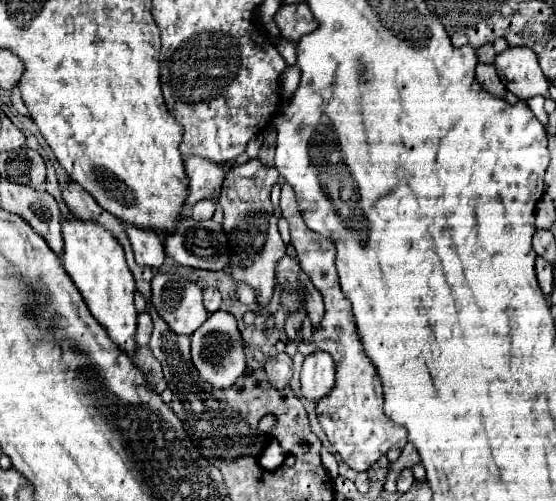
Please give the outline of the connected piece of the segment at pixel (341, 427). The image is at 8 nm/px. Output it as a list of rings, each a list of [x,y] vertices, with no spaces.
[[[283,183],[281,187],[281,211],[283,211],[283,217],[289,221],[291,245],[297,251],[301,269],[307,273],[315,289],[323,295],[323,303],[325,303],[325,317],[319,329],[315,329],[311,343],[303,343],[303,341],[299,343],[299,351],[303,355],[309,355],[313,351],[327,351],[333,357],[337,367],[335,387],[327,397],[323,397],[317,403],[317,417],[327,439],[333,443],[335,451],[343,457],[343,461],[355,471],[367,471],[381,455],[387,455],[391,447],[405,447],[407,431],[395,425],[383,413],[381,381],[375,373],[375,367],[361,351],[351,303],[347,303],[339,287],[337,269],[335,269],[335,245],[327,237],[321,237],[319,233],[303,225],[303,219],[295,205],[295,193],[287,183]]]

